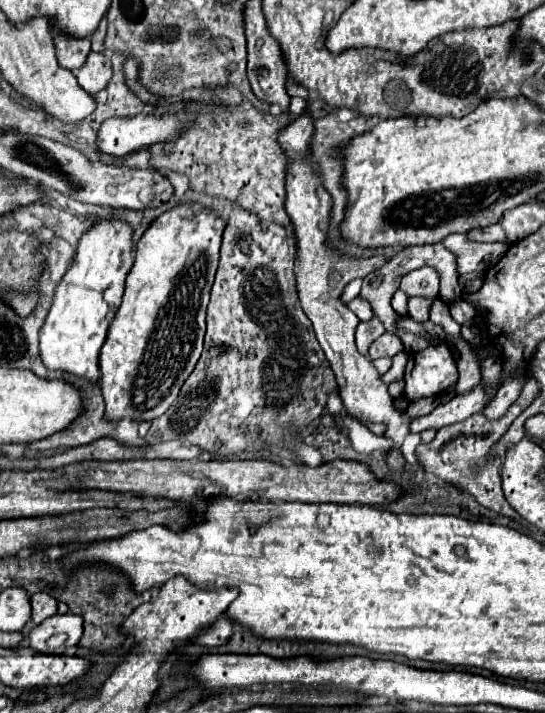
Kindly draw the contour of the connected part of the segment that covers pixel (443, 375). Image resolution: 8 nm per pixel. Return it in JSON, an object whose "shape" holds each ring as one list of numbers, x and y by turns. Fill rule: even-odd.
{"shape":[[446,344,430,346,408,356,404,374,404,398,408,402,416,402,420,398,442,394,448,386,456,384,456,380,458,370,450,348]]}

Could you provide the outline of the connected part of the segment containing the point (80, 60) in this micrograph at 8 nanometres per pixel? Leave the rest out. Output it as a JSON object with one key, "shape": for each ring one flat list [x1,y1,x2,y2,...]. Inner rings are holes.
{"shape":[[66,34,54,36,56,44,56,56,60,66,68,70,76,70,86,62,86,56,90,54,90,38,74,38]]}

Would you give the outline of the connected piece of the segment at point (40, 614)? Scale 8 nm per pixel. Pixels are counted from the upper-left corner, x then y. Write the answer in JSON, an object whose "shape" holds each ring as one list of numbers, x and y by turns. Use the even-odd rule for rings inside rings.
{"shape":[[46,592,32,594,30,596,30,604,32,604,32,620,36,624,40,624,46,618,56,614,56,600,50,594,46,594]]}

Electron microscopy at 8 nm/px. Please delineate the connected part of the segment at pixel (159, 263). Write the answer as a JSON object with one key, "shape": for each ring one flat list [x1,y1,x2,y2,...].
{"shape":[[198,202,178,204,160,214,136,244,136,260,126,278,122,304,108,328,108,338,100,350,100,388,106,402,106,420,154,420,164,414,180,394,180,386,194,370,206,332,206,306,220,258,222,230,226,220]]}

